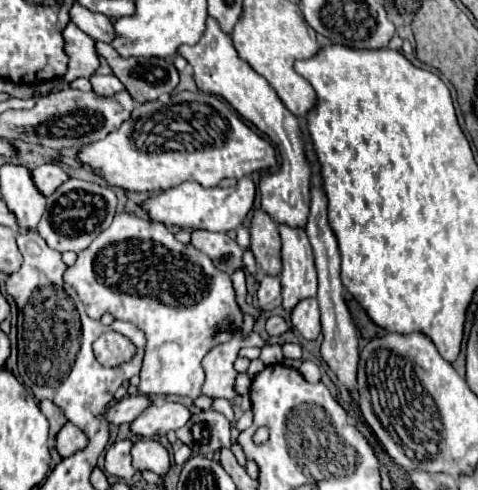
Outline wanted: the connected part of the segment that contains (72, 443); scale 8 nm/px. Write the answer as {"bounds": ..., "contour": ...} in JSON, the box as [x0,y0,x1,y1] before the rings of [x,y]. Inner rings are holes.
{"bounds":[55,422,85,458],"contour":[[[67,422],[55,438],[55,450],[59,452],[61,458],[65,458],[69,454],[75,454],[81,448],[85,448],[85,434],[77,426]]]}

